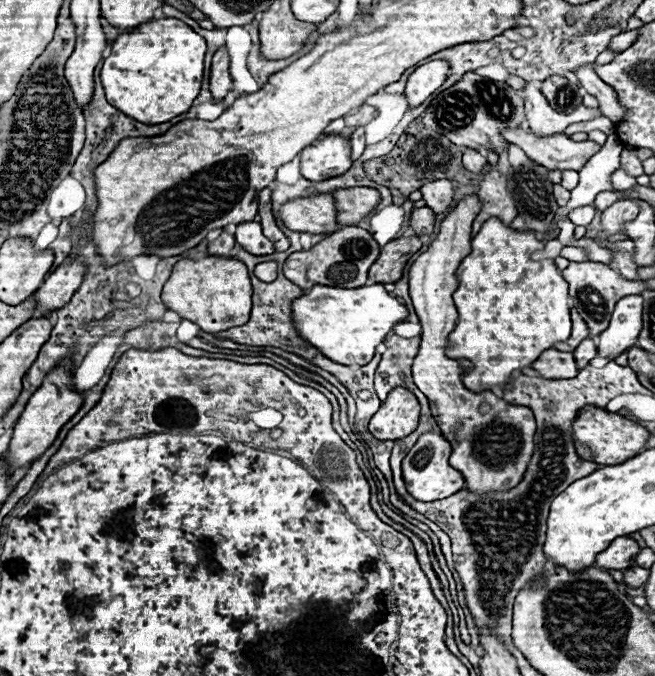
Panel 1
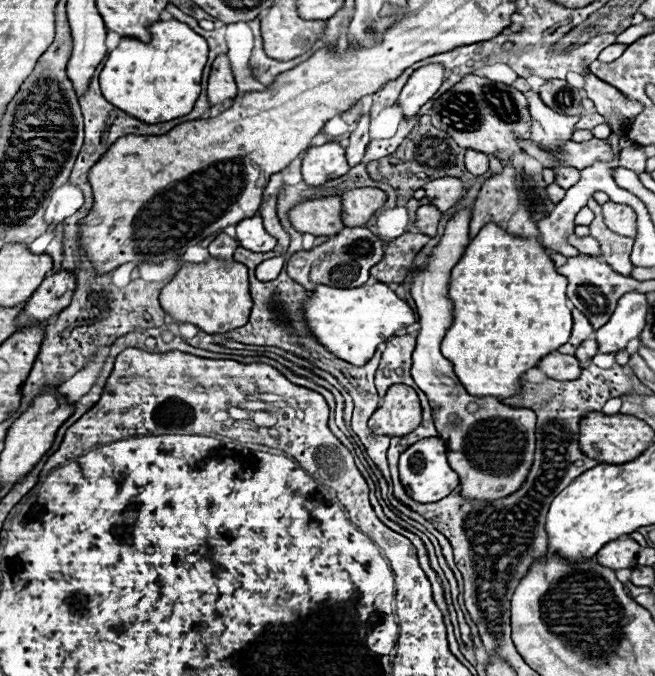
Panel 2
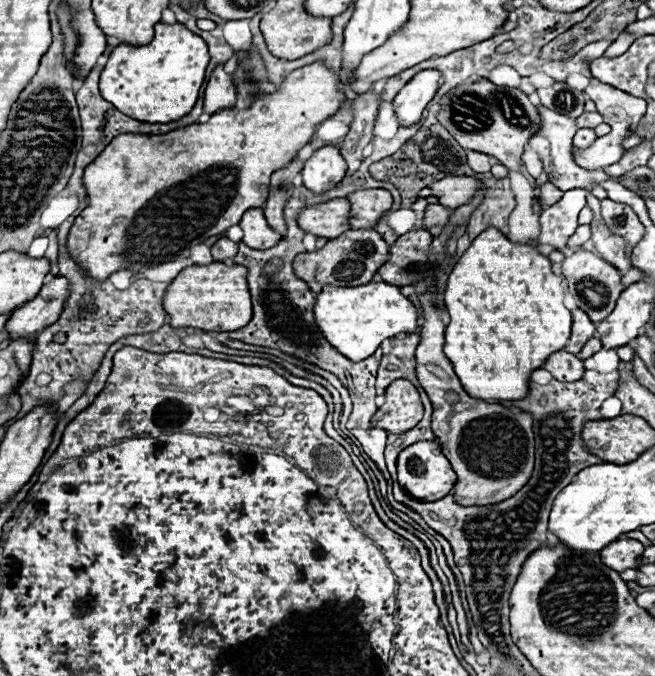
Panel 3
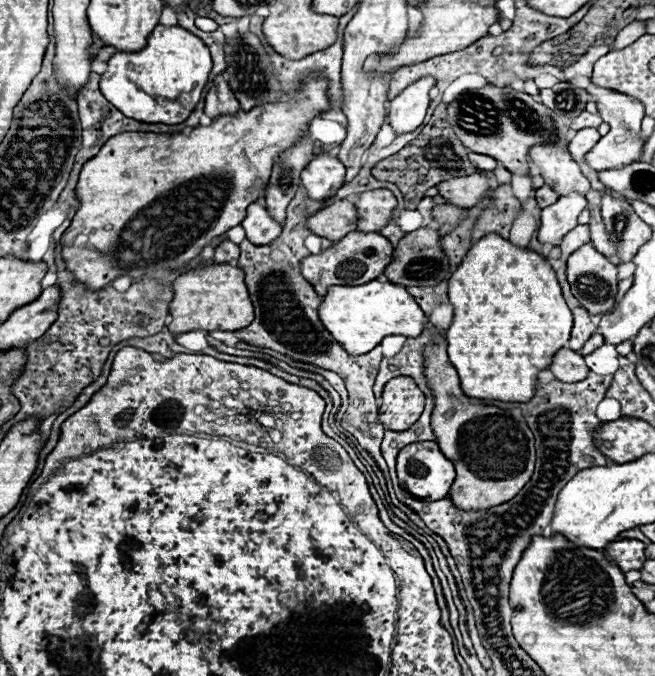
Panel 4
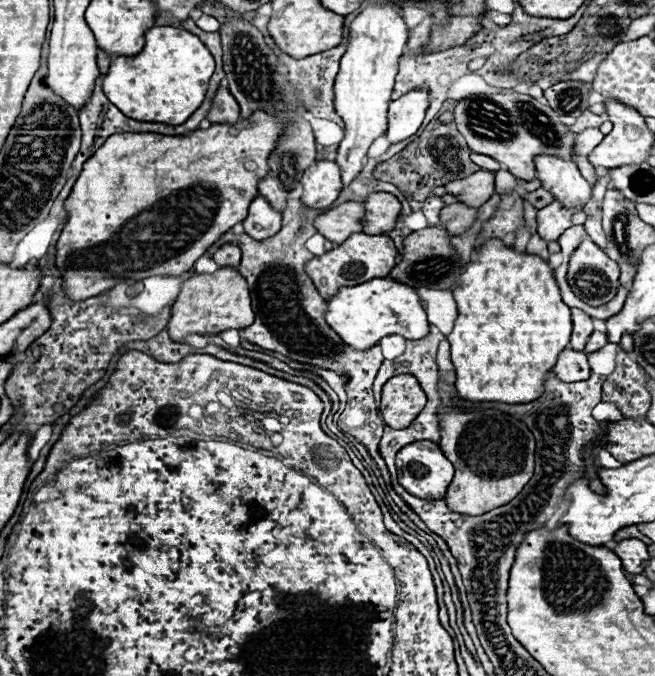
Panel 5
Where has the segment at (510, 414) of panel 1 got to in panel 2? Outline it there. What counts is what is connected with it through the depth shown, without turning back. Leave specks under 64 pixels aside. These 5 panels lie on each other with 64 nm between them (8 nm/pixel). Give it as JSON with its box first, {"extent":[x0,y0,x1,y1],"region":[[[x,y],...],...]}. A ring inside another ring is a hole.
{"extent":[410,208,536,500],"region":[[[472,208],[458,210],[446,224],[442,240],[434,246],[424,266],[412,276],[410,294],[420,318],[418,344],[414,348],[412,378],[432,402],[432,416],[438,436],[448,444],[448,462],[460,476],[460,494],[466,498],[494,500],[518,490],[532,466],[534,458],[534,428],[536,414],[528,408],[512,408],[494,396],[472,396],[454,374],[454,366],[440,354],[444,334],[454,322],[452,302],[448,298],[450,272],[464,256],[470,242]]]}

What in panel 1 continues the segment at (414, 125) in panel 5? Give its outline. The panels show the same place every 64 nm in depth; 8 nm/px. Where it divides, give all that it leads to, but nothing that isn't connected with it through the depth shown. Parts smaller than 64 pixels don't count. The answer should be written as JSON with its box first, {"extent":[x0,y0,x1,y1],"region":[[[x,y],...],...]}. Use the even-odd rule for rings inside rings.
{"extent":[406,60,450,108],"region":[[[432,60],[424,66],[418,66],[410,78],[408,78],[408,84],[406,84],[406,98],[408,98],[408,104],[414,108],[418,104],[422,104],[434,90],[438,90],[444,80],[448,78],[448,70],[450,70],[450,64],[446,60]]]}

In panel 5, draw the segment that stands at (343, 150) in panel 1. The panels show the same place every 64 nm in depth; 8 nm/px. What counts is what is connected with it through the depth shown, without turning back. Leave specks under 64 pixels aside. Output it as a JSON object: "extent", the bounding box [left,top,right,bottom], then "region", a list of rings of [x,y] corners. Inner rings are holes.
{"extent":[302,160,342,208],"region":[[[316,160],[302,176],[302,202],[310,208],[330,208],[342,188],[340,168],[332,160]]]}

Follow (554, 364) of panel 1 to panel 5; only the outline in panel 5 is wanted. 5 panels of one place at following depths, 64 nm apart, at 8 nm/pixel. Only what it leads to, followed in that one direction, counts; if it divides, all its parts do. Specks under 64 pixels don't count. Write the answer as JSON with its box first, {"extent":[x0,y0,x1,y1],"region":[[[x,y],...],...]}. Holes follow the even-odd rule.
{"extent":[552,348,590,382],"region":[[[566,348],[558,356],[552,372],[562,382],[580,382],[580,380],[586,380],[590,376],[590,366],[588,366],[584,352],[576,352],[576,350]]]}

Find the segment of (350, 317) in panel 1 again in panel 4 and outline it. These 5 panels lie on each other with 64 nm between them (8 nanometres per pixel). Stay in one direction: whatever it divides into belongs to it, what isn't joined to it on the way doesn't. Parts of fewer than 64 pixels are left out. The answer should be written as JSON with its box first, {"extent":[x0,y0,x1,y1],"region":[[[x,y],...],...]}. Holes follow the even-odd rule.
{"extent":[318,280,426,356],"region":[[[372,280],[360,286],[330,286],[328,294],[322,296],[318,316],[324,328],[350,356],[368,354],[386,336],[402,334],[416,338],[422,334],[426,318],[406,288],[380,280]]]}

